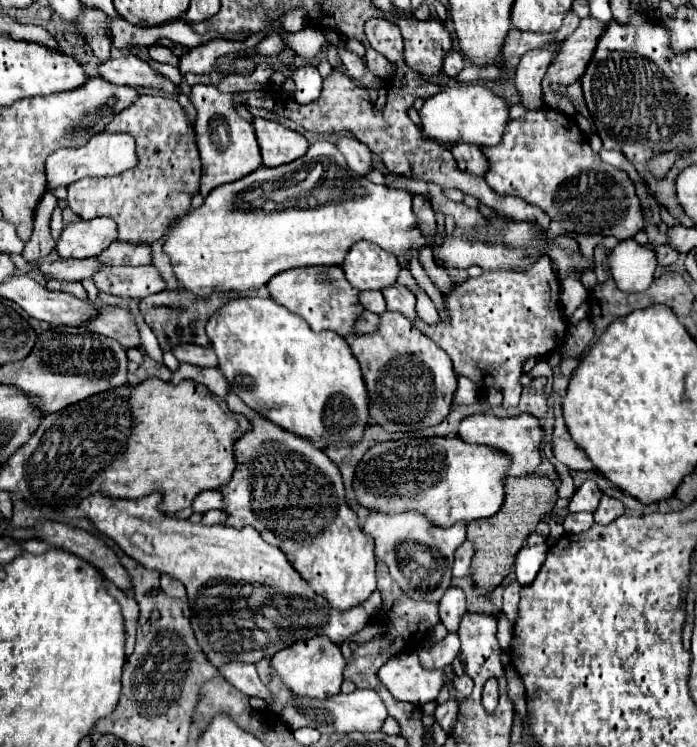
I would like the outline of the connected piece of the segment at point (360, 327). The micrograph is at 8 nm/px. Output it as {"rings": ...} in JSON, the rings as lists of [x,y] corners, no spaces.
{"rings":[[[366,310],[366,312],[356,320],[356,332],[358,332],[358,334],[374,334],[376,328],[378,328],[378,324],[380,324],[380,316]]]}

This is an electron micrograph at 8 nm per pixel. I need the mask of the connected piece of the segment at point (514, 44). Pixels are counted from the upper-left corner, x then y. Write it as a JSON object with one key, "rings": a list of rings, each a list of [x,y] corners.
{"rings":[[[510,30],[508,38],[502,46],[502,56],[504,62],[514,64],[518,58],[522,58],[526,52],[536,50],[536,48],[544,48],[552,42],[554,38],[550,34],[536,34],[536,32],[520,32],[520,30]]]}

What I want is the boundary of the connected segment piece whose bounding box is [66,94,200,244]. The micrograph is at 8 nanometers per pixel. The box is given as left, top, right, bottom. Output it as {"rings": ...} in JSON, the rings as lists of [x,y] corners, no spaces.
{"rings":[[[138,96],[132,106],[116,114],[104,132],[128,132],[136,138],[138,166],[110,178],[84,178],[68,186],[68,208],[82,220],[108,216],[116,220],[120,240],[158,242],[168,228],[188,212],[190,198],[200,184],[200,156],[194,128],[184,108],[172,96]]]}

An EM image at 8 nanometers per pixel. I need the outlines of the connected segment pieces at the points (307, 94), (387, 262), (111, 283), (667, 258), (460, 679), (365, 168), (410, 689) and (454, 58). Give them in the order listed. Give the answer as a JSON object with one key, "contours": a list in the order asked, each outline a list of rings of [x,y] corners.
{"contours":[[[[306,64],[294,70],[292,80],[296,84],[296,100],[298,102],[312,102],[322,90],[322,76],[316,66]]],[[[356,242],[356,246],[352,246],[350,254],[346,256],[342,270],[346,272],[346,280],[358,290],[384,290],[396,284],[400,274],[400,264],[396,256],[380,250],[380,246],[372,246],[372,242]]],[[[154,264],[146,266],[104,266],[94,278],[96,288],[106,294],[124,296],[124,298],[144,298],[166,288],[164,278],[160,276]]],[[[657,245],[656,247],[657,261],[660,266],[670,266],[676,262],[679,253],[674,249],[668,249],[665,245]]],[[[454,676],[452,678],[452,688],[454,688],[454,698],[460,704],[472,694],[472,680],[468,676]]],[[[344,136],[338,142],[338,150],[346,156],[348,166],[358,174],[358,176],[366,176],[368,172],[374,170],[372,166],[372,152],[368,150],[368,146],[364,146],[362,142],[358,142],[352,136]]],[[[396,654],[380,670],[380,682],[400,702],[424,706],[438,698],[444,686],[442,670],[424,670],[416,654]]],[[[452,50],[446,58],[444,58],[444,74],[446,76],[450,76],[450,78],[456,78],[462,70],[464,70],[464,66],[466,66],[466,62],[464,62],[464,58],[462,58],[462,54],[460,52],[456,52],[456,50]]]]}

